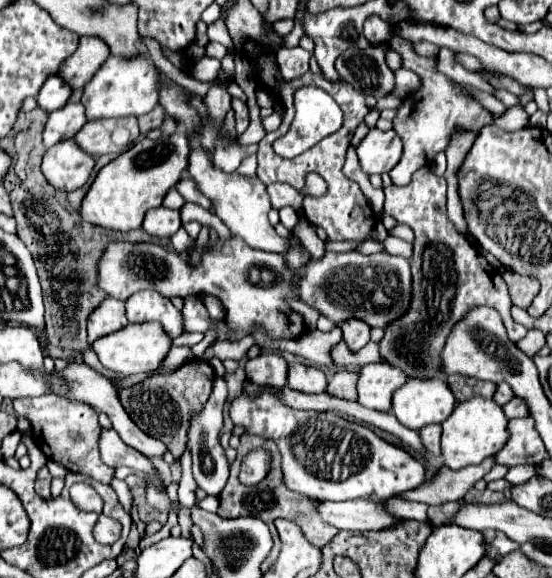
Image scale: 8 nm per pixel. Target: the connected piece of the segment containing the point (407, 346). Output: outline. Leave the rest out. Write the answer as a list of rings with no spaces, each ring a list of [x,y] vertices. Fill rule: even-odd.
[[[420,167],[412,175],[412,181],[408,185],[384,187],[384,195],[386,195],[384,213],[394,217],[398,223],[412,227],[416,239],[414,239],[414,257],[412,257],[412,303],[408,311],[400,315],[400,319],[396,319],[396,323],[388,323],[388,327],[384,329],[384,337],[380,341],[382,359],[388,365],[402,369],[408,379],[434,379],[434,377],[444,379],[444,373],[440,367],[440,351],[444,349],[444,343],[452,333],[452,325],[456,325],[460,319],[464,319],[464,315],[468,315],[470,309],[476,309],[476,307],[496,309],[502,317],[502,323],[508,331],[510,341],[522,339],[528,333],[528,329],[518,325],[510,315],[512,301],[510,301],[506,283],[502,283],[502,279],[494,273],[486,257],[480,255],[462,235],[458,235],[458,231],[454,229],[454,225],[446,215],[446,179],[432,173],[430,167]]]

